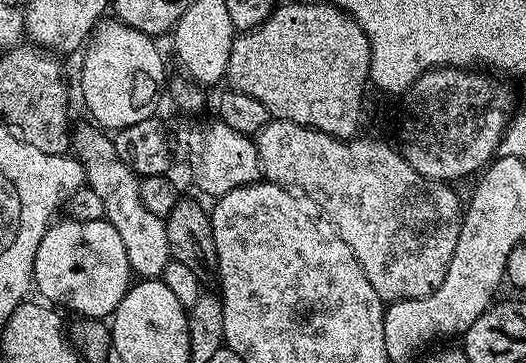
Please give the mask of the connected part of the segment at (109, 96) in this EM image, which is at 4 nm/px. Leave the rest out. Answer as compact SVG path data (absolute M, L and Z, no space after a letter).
M118 20L107 21L100 21L85 43L85 49L82 51L83 67L79 70L79 86L83 89L83 102L87 105L88 112L96 118L92 119L104 131L114 132L129 128L133 124L141 124L141 120L150 118L156 113L155 105L159 102L159 93L162 90L164 93L169 74L163 71L163 54L155 43L158 41L152 35L137 28L129 28Z

